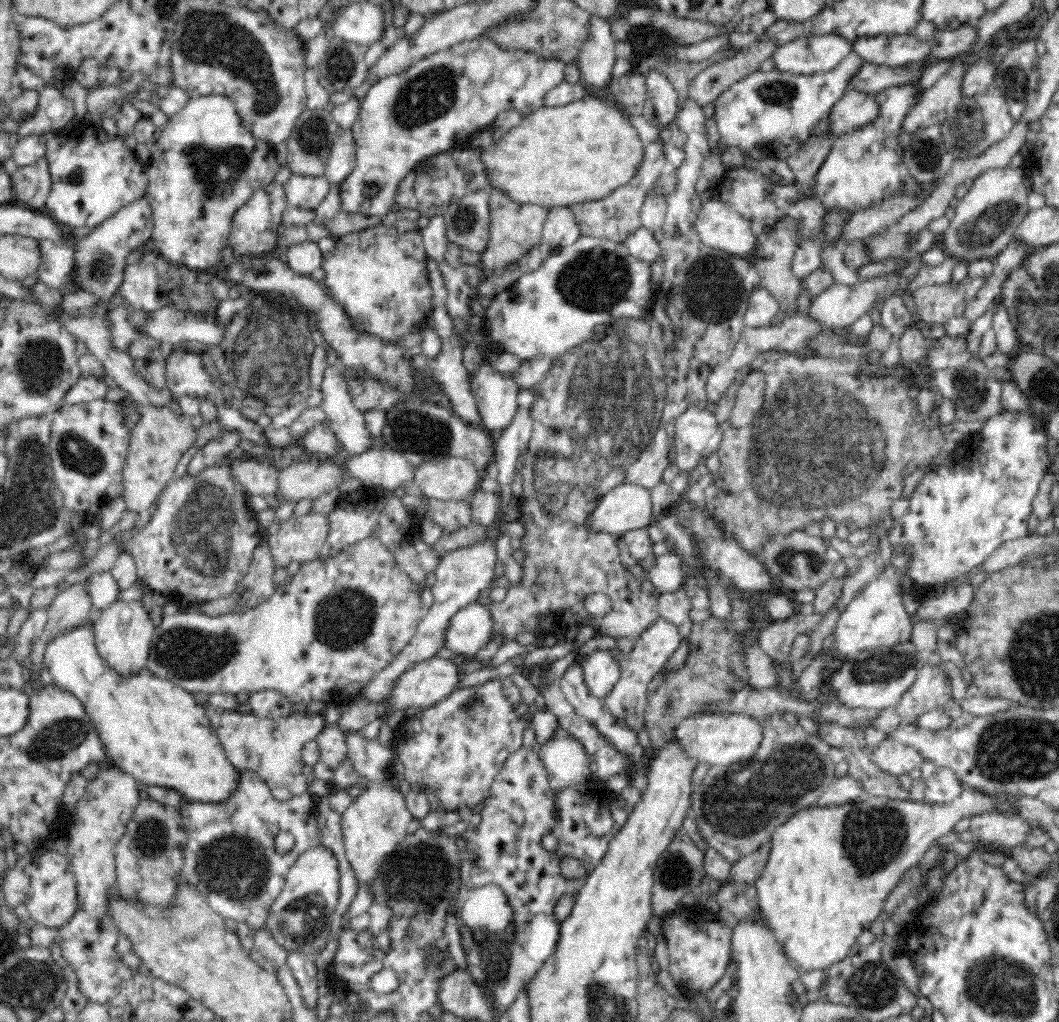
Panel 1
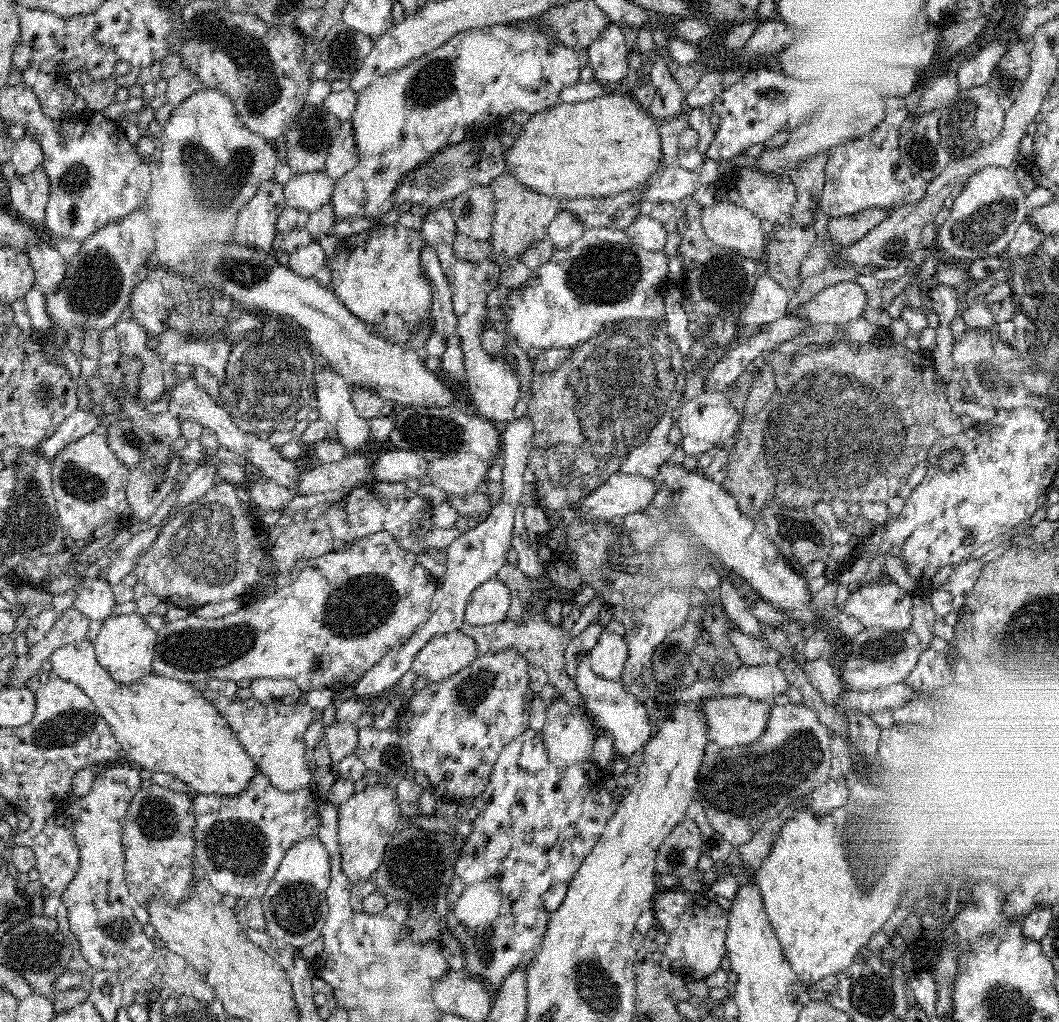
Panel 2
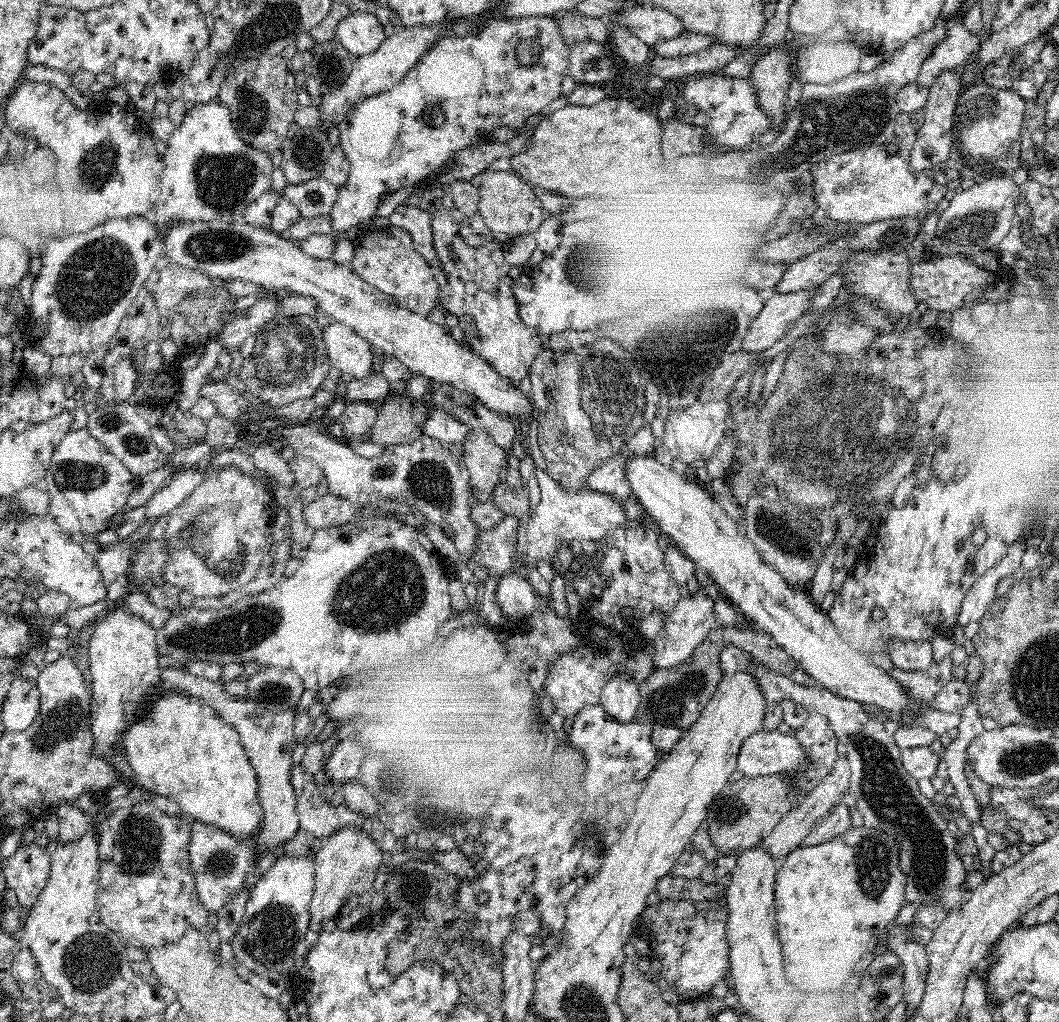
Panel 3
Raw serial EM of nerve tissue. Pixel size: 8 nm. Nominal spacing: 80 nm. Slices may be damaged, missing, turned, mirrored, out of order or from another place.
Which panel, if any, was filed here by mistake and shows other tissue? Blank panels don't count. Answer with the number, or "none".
none

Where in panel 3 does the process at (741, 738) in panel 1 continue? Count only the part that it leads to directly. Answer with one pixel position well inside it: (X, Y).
(770, 754)

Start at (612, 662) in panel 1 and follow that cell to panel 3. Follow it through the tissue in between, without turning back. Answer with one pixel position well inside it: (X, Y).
(621, 699)

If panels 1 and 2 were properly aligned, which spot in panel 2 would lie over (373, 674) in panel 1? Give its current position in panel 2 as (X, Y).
(383, 655)

